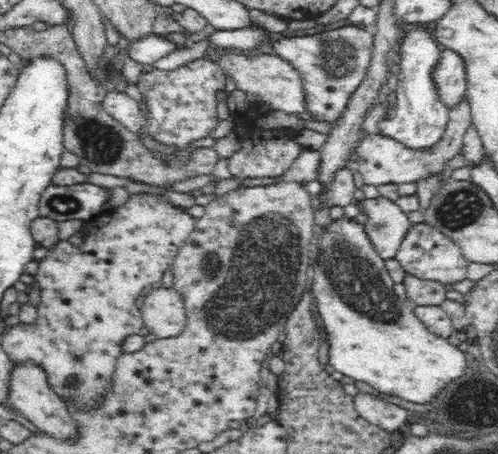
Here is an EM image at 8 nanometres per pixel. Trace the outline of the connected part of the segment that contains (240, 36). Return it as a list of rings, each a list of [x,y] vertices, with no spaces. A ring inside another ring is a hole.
[[[250,27],[238,31],[214,31],[209,35],[210,48],[239,49],[242,51],[257,49],[267,41],[267,32],[258,27]]]

